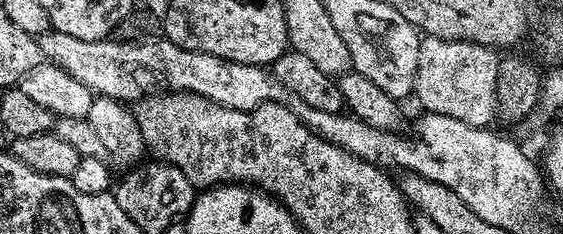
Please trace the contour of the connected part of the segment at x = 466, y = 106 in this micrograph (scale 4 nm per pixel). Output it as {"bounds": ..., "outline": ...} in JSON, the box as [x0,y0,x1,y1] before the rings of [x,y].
{"bounds":[414,37,499,127],"outline":[[[423,37],[414,81],[414,94],[423,106],[421,109],[452,116],[452,120],[460,120],[464,124],[489,127],[498,113],[499,61],[497,49],[481,46],[478,42]]]}

